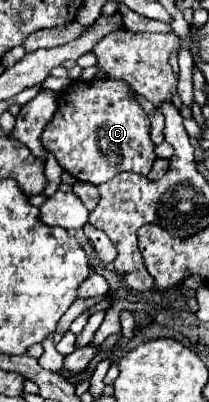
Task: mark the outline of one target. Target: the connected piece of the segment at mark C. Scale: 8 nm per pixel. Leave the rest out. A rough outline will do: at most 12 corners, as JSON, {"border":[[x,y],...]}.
{"border":[[122,80],[70,84],[42,144],[76,180],[146,176],[148,118]]}

